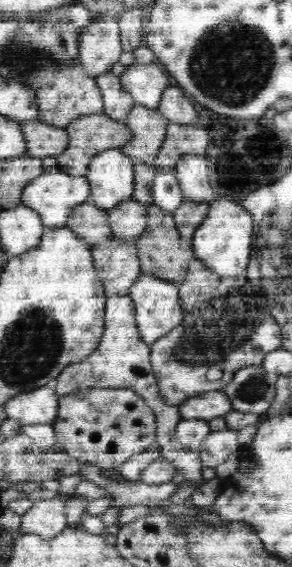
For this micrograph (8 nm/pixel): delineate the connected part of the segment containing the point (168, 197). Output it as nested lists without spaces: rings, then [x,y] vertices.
[[[172,168],[159,170],[153,181],[151,192],[153,195],[152,204],[170,213],[174,213],[185,200],[182,188]]]

